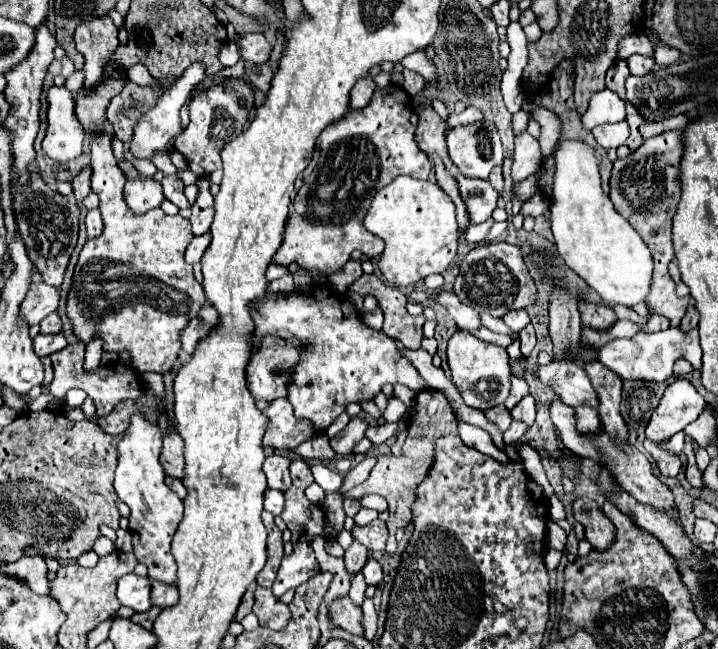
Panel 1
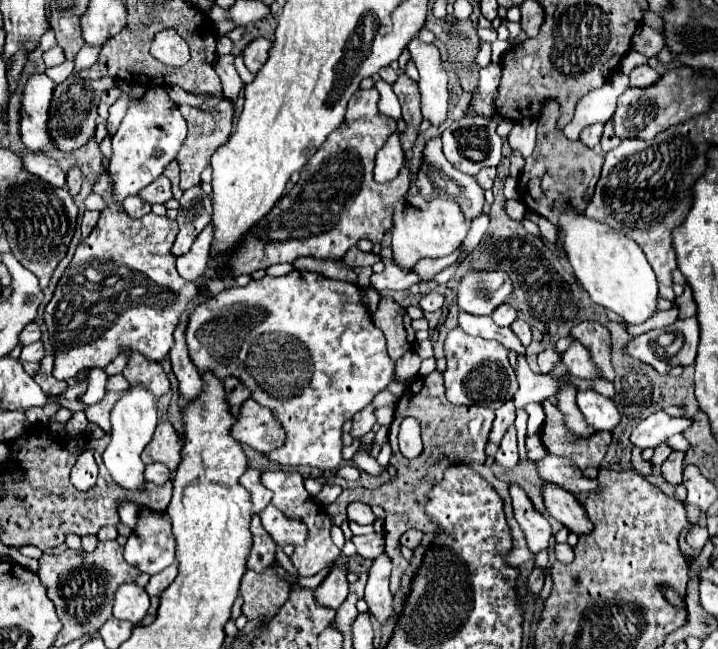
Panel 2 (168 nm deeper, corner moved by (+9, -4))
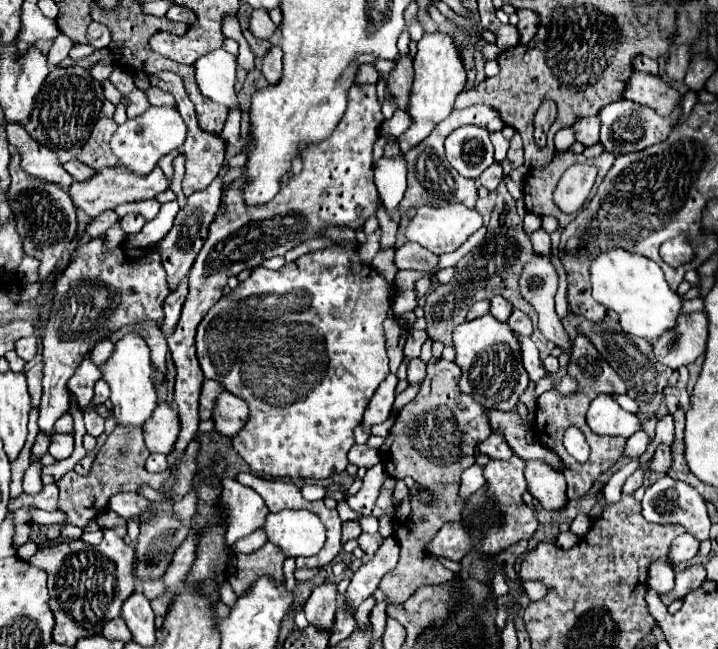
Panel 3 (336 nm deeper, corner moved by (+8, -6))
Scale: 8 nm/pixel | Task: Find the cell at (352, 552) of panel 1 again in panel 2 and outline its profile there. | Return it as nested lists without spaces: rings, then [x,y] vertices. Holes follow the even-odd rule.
[[[333,568],[325,580],[315,588],[315,600],[317,604],[323,604],[327,608],[337,610],[343,600],[347,598],[347,570],[345,568]]]

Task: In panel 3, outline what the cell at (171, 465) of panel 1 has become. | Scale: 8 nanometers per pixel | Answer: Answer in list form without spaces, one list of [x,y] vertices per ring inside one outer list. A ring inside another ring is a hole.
[[[158,404],[156,414],[144,426],[144,442],[152,454],[170,454],[178,440],[180,420],[178,414],[170,410],[168,404]]]

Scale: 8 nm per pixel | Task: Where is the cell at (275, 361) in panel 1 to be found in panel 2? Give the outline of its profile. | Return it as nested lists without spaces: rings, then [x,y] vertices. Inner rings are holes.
[[[225,378],[223,388],[225,388],[225,400],[233,410],[237,410],[247,398],[251,398],[251,392],[243,388],[243,384],[237,378]]]

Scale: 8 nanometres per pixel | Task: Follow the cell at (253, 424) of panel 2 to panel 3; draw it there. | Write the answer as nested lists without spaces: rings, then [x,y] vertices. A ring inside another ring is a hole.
[[[224,392],[218,398],[216,410],[214,410],[216,430],[228,438],[234,438],[248,422],[248,414],[250,414],[248,404],[242,398],[238,398],[230,392]]]

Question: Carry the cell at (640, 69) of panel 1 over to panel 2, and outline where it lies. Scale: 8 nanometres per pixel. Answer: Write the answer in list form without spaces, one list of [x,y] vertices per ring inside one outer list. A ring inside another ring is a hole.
[[[647,64],[637,66],[637,68],[629,74],[633,88],[649,88],[651,84],[655,84],[655,80],[659,80],[659,76],[661,76],[661,74],[659,74],[657,70],[653,70],[651,66],[647,66]]]

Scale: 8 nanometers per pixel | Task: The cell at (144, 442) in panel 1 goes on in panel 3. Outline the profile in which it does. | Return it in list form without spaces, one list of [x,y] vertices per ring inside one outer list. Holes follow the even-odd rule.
[[[126,334],[120,342],[116,342],[112,356],[100,366],[102,378],[110,384],[110,400],[112,414],[118,424],[142,428],[144,422],[152,416],[158,404],[158,392],[154,386],[154,370],[150,364],[150,350],[146,342],[138,334]]]

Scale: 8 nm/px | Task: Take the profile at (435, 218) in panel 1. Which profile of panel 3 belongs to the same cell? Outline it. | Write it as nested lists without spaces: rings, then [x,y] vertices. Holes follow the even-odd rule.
[[[448,204],[442,208],[420,206],[416,210],[416,216],[410,218],[410,222],[406,226],[406,240],[416,242],[416,244],[424,246],[426,250],[430,250],[432,254],[440,256],[440,254],[458,250],[478,228],[482,228],[482,216],[478,214],[478,210],[466,208],[464,204]]]

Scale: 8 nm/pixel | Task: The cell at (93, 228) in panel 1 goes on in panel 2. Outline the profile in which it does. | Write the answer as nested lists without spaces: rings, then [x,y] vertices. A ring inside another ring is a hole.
[[[85,212],[83,214],[83,222],[81,222],[81,230],[83,230],[83,238],[95,228],[95,224],[97,224],[97,220],[99,220],[99,212]]]

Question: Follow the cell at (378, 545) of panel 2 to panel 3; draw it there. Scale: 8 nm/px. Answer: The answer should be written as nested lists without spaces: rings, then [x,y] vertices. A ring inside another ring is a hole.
[[[362,534],[362,536],[358,538],[360,548],[362,548],[368,556],[376,554],[376,550],[380,548],[380,542],[382,542],[382,536],[380,536],[380,534]]]

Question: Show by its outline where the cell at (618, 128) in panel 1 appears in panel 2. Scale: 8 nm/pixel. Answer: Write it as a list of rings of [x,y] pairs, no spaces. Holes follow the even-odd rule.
[[[603,124],[587,126],[587,128],[583,128],[583,132],[581,132],[581,142],[583,142],[585,146],[593,148],[593,146],[597,146],[597,144],[599,144],[601,134],[603,134]]]

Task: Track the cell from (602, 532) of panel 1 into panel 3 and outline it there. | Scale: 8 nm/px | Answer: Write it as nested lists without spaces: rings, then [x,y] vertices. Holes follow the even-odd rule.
[[[526,462],[524,476],[528,482],[528,492],[540,502],[544,510],[566,510],[570,500],[566,496],[566,480],[560,472],[544,466],[544,462]]]

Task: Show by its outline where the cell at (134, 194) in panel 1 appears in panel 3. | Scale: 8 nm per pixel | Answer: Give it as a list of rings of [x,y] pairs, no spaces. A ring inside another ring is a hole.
[[[126,214],[126,216],[120,220],[120,226],[122,226],[122,230],[126,230],[126,234],[140,232],[144,224],[146,224],[146,218],[140,216],[140,214]]]

